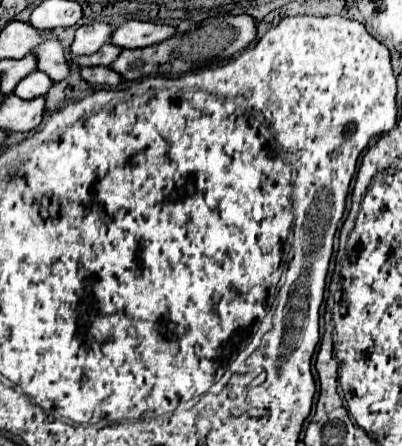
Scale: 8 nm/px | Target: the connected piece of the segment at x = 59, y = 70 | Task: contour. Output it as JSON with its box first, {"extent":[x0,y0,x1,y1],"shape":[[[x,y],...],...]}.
{"extent":[33,38,71,82],"shape":[[[51,38],[51,40],[43,42],[43,44],[37,46],[33,52],[35,52],[37,58],[39,58],[37,70],[47,72],[55,82],[65,80],[65,78],[71,74],[69,62],[67,62],[67,58],[65,58],[65,52],[67,52],[67,50],[63,50],[59,38]]]}

